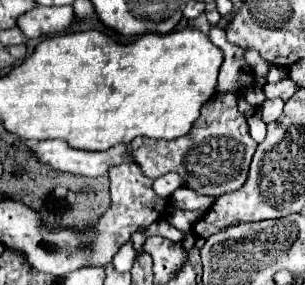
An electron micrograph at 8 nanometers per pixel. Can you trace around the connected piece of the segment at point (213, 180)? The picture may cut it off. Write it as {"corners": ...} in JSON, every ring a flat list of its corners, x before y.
{"corners":[[214,96,202,108,202,114,194,128,176,140,154,140,138,136,130,144,134,148,134,160,150,178,160,178,168,172,178,172,184,176,186,186,202,192,206,196,222,196,242,188,246,182,248,166,258,142,252,140,248,132,248,122,244,114,238,112,234,96]]}

